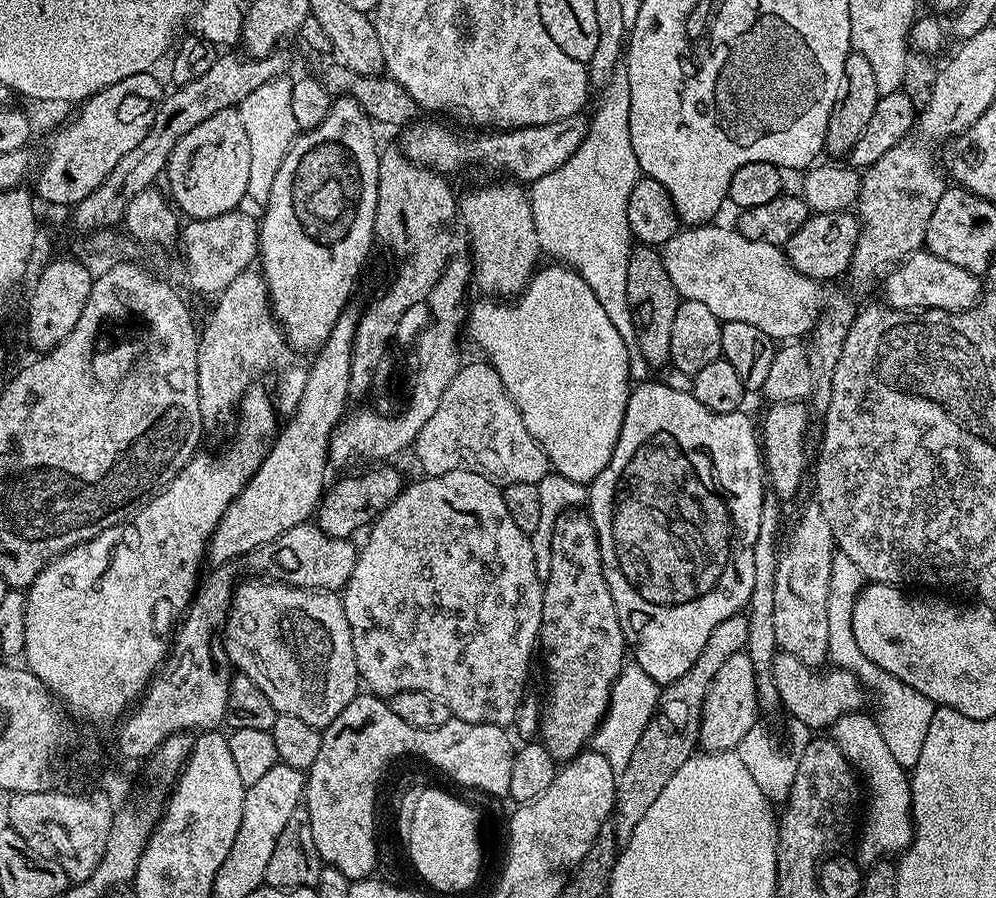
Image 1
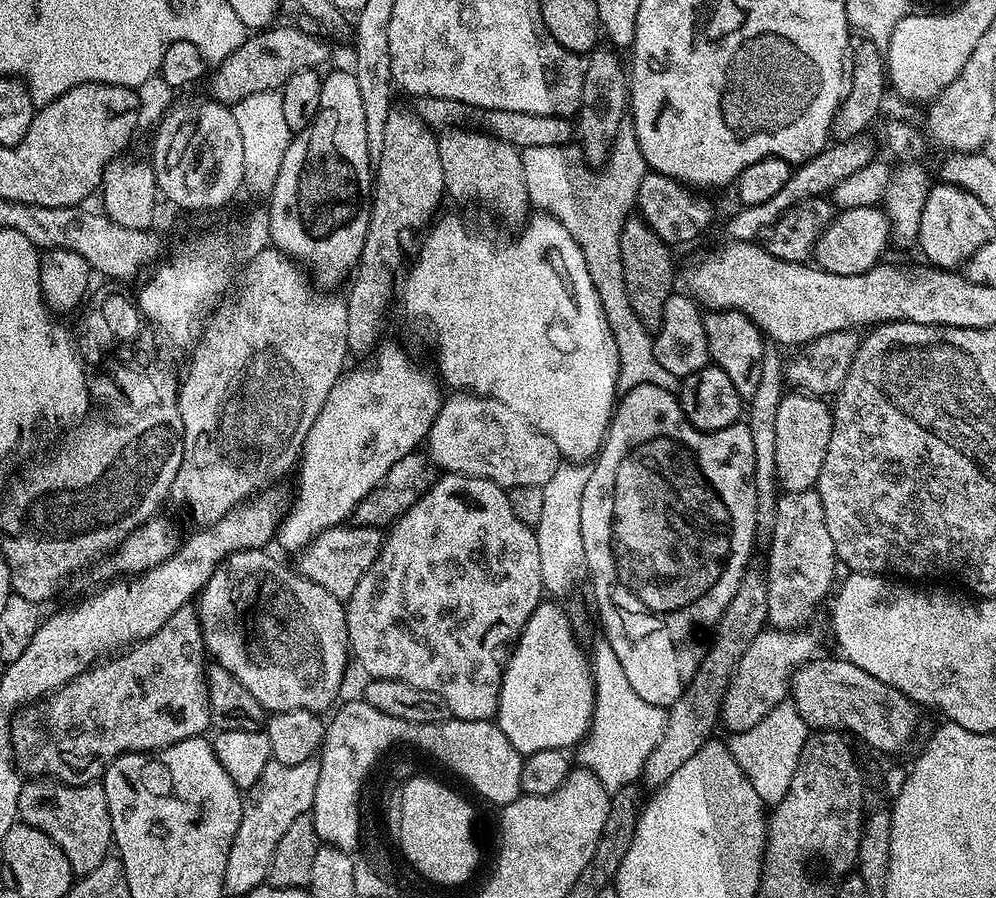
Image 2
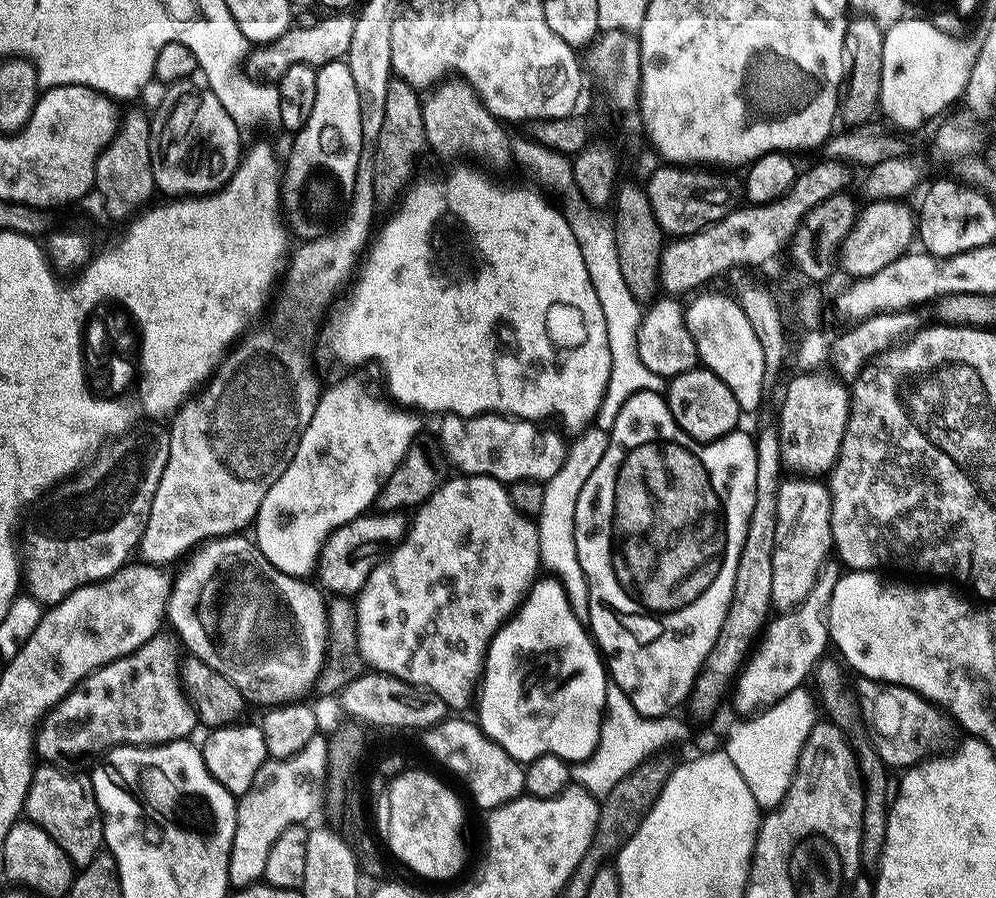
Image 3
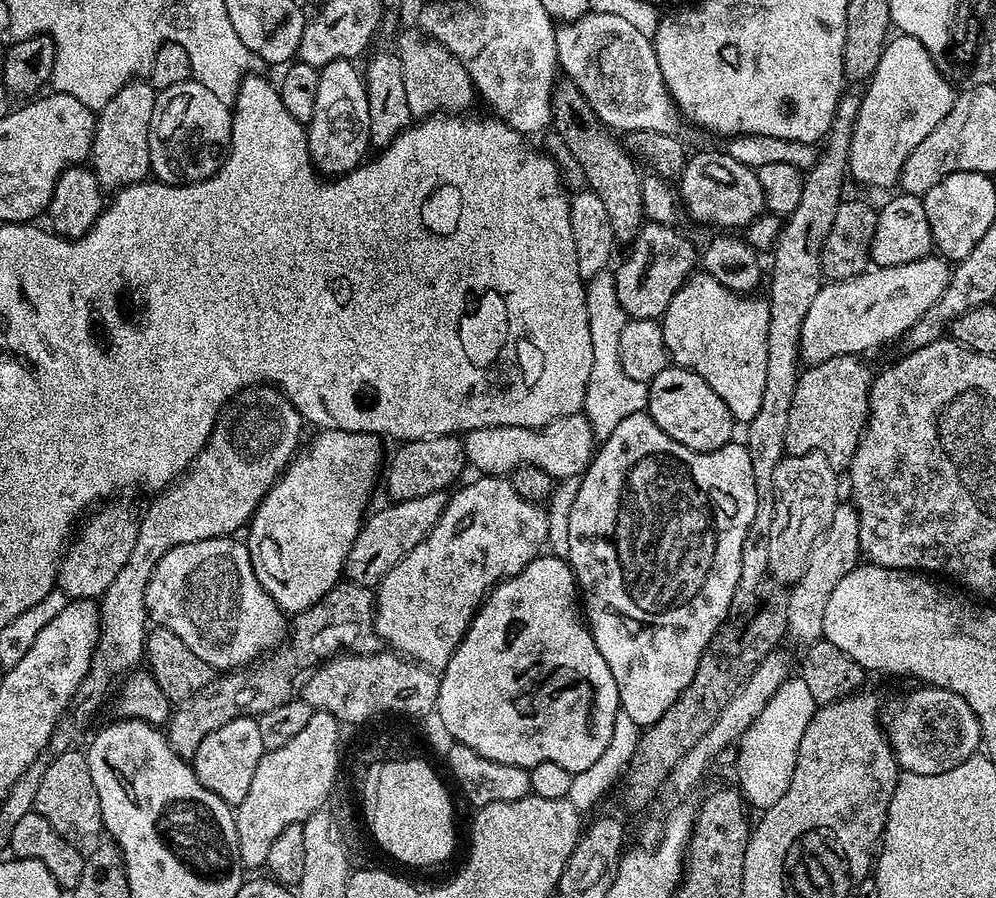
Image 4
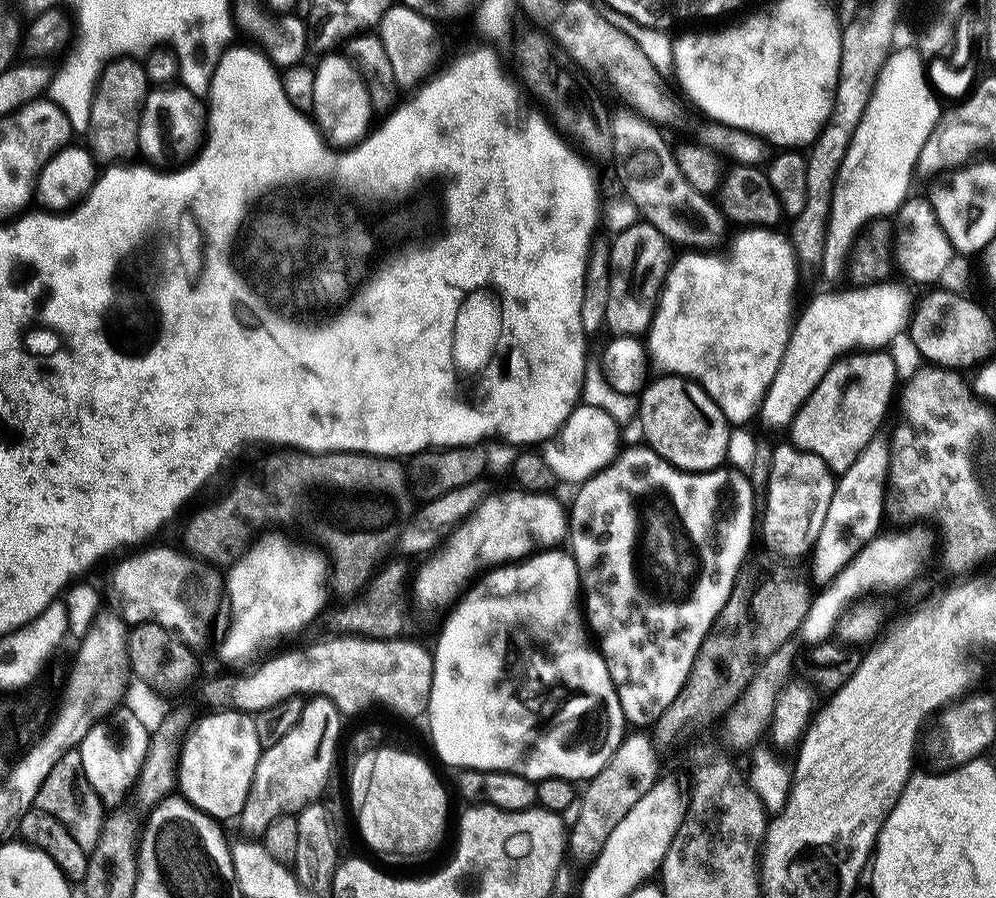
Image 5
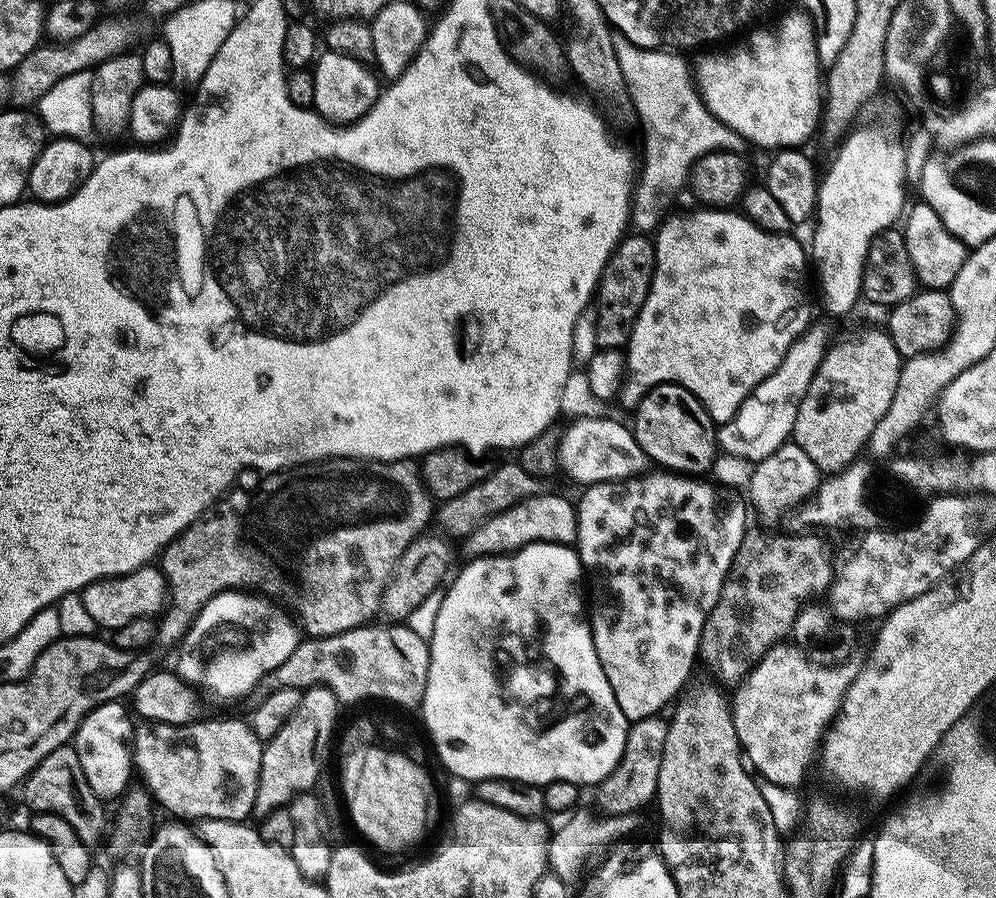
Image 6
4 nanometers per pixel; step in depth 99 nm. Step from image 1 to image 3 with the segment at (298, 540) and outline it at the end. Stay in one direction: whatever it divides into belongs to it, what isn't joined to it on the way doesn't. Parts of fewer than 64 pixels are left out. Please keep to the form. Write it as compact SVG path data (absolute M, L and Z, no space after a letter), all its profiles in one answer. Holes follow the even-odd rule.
M372 510L334 530L321 548L319 587L329 593L332 591L332 594L340 598L355 597L362 590L366 578L370 578L374 566L381 564L384 557L403 540L408 532L409 523L409 517L404 512Z

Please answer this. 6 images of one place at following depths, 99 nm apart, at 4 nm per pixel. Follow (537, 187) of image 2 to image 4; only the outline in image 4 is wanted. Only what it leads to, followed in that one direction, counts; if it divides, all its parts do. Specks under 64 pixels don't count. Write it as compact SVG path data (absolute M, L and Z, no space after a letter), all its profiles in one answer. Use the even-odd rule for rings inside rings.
M605 270L593 280L587 281L584 297L594 362L590 366L590 382L586 386L582 412L588 417L593 437L602 442L607 436L614 434L614 426L618 426L622 418L630 418L630 414L638 414L647 409L648 384L643 380L630 378L630 374L622 366L618 345L622 343L622 330L626 330L630 318L622 308L622 302L618 302L615 275Z

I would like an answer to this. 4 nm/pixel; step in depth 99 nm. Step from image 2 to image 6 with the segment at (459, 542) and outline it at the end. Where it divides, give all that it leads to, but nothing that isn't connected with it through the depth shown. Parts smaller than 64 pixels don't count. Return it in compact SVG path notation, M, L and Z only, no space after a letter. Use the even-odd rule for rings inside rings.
M537 494L494 514L478 530L474 530L463 541L465 557L499 556L506 552L516 552L528 544L566 544L576 543L576 504L564 496L544 496Z

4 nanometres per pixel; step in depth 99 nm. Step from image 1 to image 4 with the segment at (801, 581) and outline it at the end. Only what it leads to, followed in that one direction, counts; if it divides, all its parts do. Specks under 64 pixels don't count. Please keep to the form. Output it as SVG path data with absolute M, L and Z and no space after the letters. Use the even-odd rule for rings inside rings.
M807 452L797 456L785 456L778 462L778 470L774 470L774 522L770 526L770 562L768 570L771 579L780 584L791 586L802 578L802 570L806 570L806 558L810 558L810 550L814 542L830 526L830 518L834 518L834 510L838 503L836 497L837 469L826 462L820 452Z

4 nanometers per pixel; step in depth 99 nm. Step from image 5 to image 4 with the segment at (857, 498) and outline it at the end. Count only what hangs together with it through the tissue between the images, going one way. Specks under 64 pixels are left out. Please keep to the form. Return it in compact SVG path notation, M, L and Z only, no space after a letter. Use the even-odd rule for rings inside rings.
M848 502L837 503L834 518L830 518L830 526L826 526L826 530L814 542L810 558L806 558L806 570L802 570L802 578L791 585L789 592L792 593L787 593L789 641L807 646L823 637L826 605L830 603L830 594L834 594L838 582L842 582L842 578L846 578L846 574L850 574L850 570L861 563L859 529L860 519L855 507Z

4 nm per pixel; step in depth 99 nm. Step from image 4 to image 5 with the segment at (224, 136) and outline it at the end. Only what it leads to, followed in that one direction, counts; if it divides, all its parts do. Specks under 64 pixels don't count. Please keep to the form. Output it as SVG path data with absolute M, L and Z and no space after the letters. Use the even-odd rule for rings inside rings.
M187 86L176 87L153 87L140 115L140 152L145 161L156 166L180 166L191 161L206 140L205 101Z

